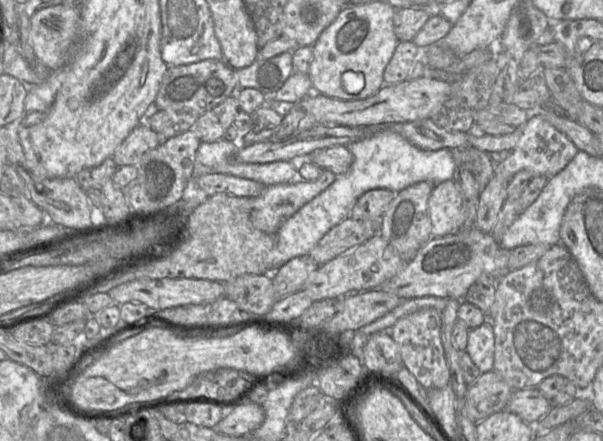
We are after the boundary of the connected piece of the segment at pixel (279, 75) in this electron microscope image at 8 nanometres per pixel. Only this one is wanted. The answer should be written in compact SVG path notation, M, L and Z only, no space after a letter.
M292 52L269 59L257 57L245 68L233 69L239 88L254 88L263 94L276 93L293 73Z

